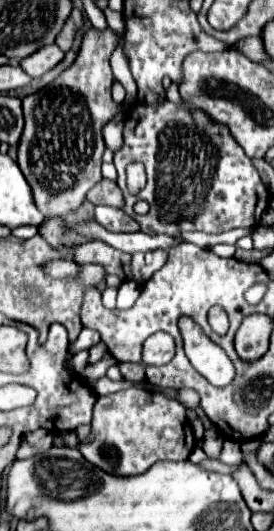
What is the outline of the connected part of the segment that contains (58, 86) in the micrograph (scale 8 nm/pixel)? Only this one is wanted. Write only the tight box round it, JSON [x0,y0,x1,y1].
[18,27,120,215]

